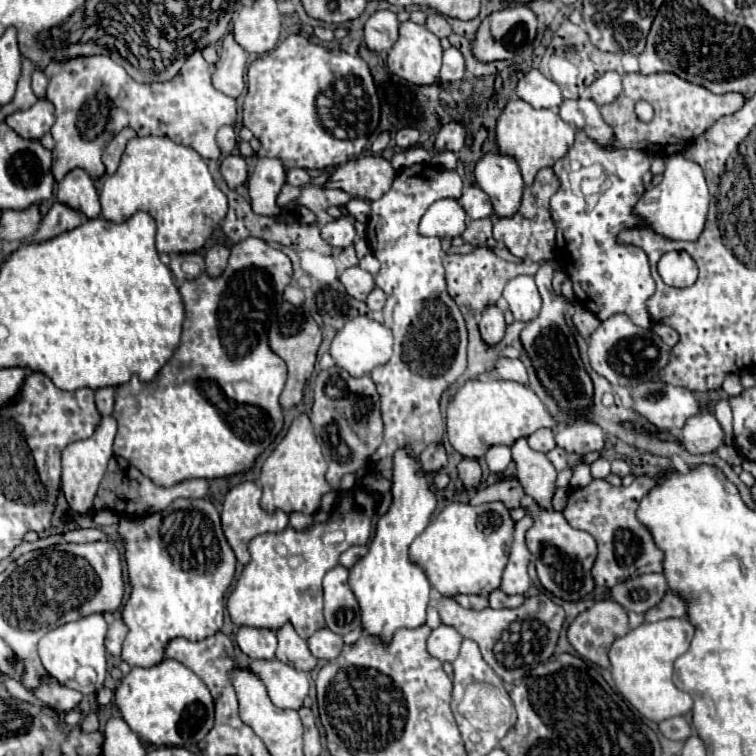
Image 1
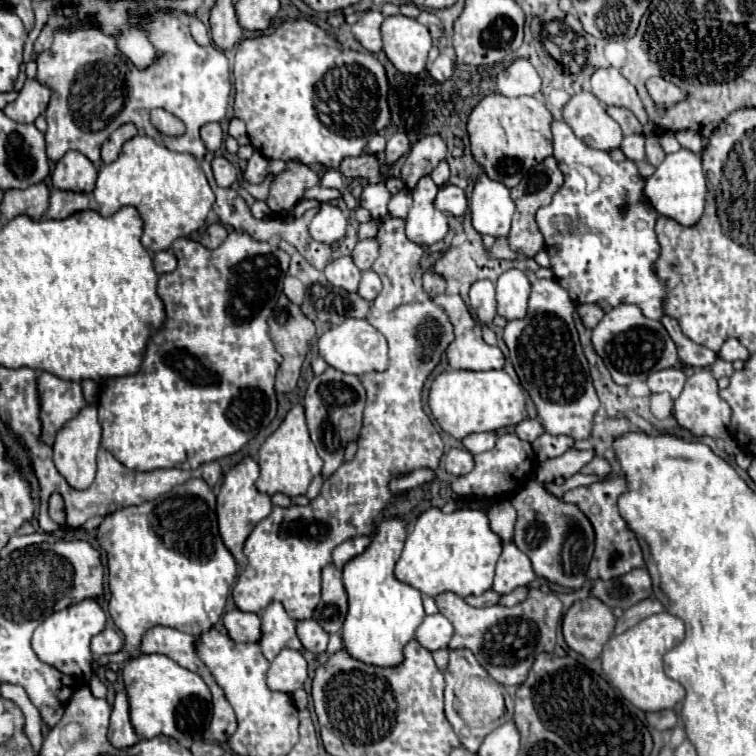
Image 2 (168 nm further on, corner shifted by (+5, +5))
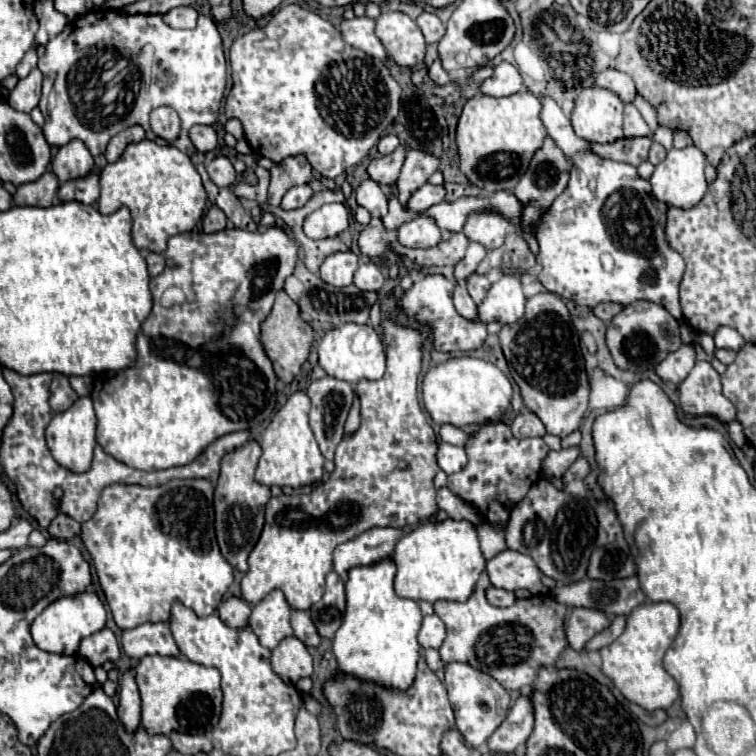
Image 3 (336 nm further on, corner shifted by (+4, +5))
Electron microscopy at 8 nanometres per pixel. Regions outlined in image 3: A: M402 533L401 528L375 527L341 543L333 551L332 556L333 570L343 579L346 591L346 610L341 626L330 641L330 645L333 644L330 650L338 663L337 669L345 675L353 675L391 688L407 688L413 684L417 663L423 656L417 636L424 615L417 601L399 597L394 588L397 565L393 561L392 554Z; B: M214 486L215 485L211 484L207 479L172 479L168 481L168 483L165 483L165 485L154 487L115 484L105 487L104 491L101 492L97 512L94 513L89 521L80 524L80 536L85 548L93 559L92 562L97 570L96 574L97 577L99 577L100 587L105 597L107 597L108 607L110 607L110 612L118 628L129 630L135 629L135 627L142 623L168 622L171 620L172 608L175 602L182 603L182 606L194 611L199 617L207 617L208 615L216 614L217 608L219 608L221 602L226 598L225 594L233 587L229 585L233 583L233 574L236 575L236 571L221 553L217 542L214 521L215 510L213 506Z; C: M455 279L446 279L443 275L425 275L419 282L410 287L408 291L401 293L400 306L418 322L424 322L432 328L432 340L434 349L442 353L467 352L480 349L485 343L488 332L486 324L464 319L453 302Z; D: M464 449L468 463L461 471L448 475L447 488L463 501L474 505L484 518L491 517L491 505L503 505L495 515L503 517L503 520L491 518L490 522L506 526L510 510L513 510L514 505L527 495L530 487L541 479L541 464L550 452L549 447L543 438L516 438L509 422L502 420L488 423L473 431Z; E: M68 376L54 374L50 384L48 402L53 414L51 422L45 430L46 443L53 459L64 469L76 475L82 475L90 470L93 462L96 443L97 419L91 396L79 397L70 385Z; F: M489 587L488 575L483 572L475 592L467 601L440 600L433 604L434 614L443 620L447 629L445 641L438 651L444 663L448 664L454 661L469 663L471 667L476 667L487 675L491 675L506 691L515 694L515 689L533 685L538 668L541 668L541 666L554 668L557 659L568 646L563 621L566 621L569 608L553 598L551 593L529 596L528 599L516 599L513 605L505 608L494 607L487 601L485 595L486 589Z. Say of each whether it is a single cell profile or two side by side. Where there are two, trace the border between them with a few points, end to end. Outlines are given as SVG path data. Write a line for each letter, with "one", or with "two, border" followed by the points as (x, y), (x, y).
A: two, border (391, 556), (384, 556), (369, 564), (353, 566), (347, 572), (345, 582)
B: one
C: one
D: one
E: two, border (79, 397), (71, 406), (53, 415)
F: one

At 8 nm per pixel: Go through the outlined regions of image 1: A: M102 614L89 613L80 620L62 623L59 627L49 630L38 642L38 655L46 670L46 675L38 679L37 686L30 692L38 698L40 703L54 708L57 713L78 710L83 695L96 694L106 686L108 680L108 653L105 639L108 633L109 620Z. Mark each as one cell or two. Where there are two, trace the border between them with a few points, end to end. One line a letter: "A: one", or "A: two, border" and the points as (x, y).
A: two, border (47, 674), (62, 685), (76, 689), (82, 695)

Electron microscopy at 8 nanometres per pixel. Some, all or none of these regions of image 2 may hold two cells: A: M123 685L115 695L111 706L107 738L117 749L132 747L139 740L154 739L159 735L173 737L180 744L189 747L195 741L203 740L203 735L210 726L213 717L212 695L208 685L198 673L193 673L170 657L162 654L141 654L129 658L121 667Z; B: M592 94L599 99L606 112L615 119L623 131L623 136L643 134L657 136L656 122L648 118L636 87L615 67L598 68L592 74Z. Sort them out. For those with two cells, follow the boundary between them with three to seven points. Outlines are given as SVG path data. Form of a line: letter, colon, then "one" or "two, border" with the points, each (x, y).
A: two, border (121, 687), (127, 696), (131, 725), (139, 739)
B: two, border (606, 106), (612, 105), (627, 108), (640, 123), (643, 133)

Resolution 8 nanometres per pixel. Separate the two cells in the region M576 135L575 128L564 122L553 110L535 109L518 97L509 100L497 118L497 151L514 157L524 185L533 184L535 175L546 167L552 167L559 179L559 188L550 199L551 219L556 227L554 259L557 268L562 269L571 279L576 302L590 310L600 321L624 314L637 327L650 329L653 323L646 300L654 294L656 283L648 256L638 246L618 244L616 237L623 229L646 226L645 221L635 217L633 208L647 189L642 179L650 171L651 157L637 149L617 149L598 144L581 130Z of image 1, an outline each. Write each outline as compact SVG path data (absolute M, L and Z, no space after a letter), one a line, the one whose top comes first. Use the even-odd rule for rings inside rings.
M513 97L497 118L497 151L513 156L524 180L524 185L533 184L535 175L542 168L553 167L565 156L575 141L575 128L567 124L553 110L535 109L531 104Z
M581 130L576 135L572 148L552 167L560 183L550 199L551 219L556 227L554 259L557 268L562 269L571 279L576 302L590 310L600 321L624 314L637 327L650 329L653 323L646 300L654 294L656 283L648 256L638 246L618 244L616 237L623 229L646 226L645 221L635 217L633 208L647 189L642 179L650 171L651 157L637 149L617 149L598 144Z

